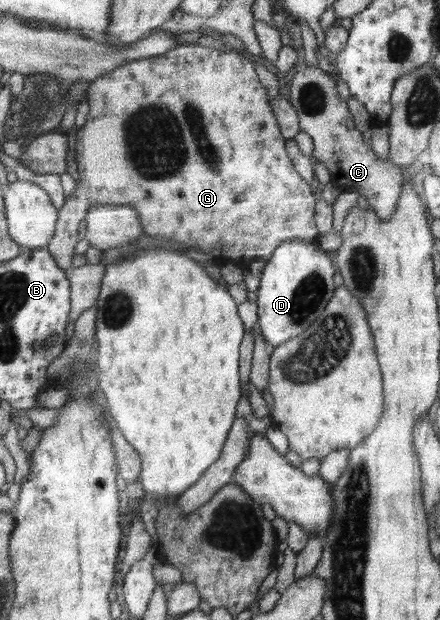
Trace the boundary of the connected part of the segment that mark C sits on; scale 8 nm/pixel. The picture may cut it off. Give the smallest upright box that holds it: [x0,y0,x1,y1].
[288,67,413,231]

